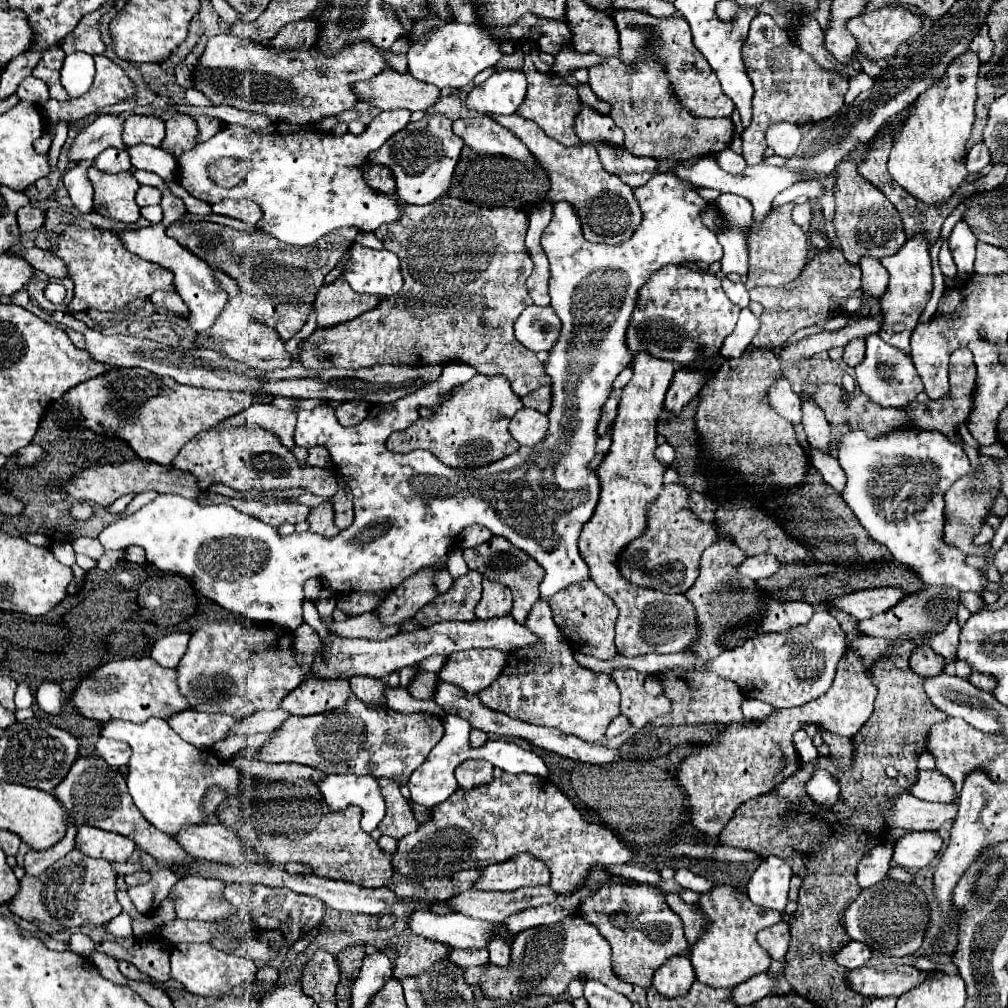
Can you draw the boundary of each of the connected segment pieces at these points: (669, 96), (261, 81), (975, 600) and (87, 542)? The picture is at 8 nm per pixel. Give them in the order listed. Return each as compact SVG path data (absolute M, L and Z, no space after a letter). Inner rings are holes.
M605 58L603 64L589 68L589 86L599 100L609 102L609 116L625 132L625 148L633 156L665 158L673 162L687 160L697 154L717 154L727 146L717 146L723 140L731 140L733 126L723 120L699 120L691 116L675 98L669 80L661 72L661 66L651 58L639 58L637 66L621 66L619 58Z
M219 34L209 38L193 80L195 80L195 88L205 92L205 96L211 98L215 106L227 104L247 112L259 112L277 122L311 124L311 122L319 122L321 118L339 116L341 112L355 108L359 98L353 92L353 84L359 80L369 80L379 72L383 72L385 68L387 66L383 52L379 52L375 46L369 44L353 44L351 48L345 48L341 54L335 54L333 58L325 58L323 54L317 54L317 50L313 48L273 54L273 50L269 50L265 42L249 42L239 36Z
M965 592L965 594L963 594L963 604L969 608L969 612L971 612L971 614L981 612L981 610L983 610L983 606L985 606L985 602L979 598L979 594L977 594L977 592Z
M79 537L71 544L77 554L85 554L85 556L89 556L93 560L99 560L103 556L103 546L101 546L99 540L93 540L93 538L89 537Z

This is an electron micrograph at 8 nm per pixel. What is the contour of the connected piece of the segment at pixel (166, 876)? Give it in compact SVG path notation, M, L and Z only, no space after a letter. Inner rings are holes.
M145 852L141 854L141 862L143 862L145 868L149 868L151 880L149 880L149 884L129 888L129 896L131 896L133 904L137 906L137 910L141 914L149 914L151 910L155 910L161 904L161 900L167 898L169 890L173 888L175 874L171 870L167 870L167 868L159 868L153 862L153 856L149 856Z

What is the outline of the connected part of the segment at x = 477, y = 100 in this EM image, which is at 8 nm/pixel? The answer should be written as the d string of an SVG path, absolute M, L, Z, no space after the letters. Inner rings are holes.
M497 70L489 80L475 86L465 104L481 114L515 114L527 92L523 70Z

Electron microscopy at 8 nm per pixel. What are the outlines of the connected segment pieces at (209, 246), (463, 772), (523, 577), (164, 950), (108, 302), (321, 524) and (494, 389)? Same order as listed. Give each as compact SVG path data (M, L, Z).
M213 222L171 224L167 228L167 234L171 238L175 238L181 246L191 250L199 258L203 258L207 264L217 266L223 272L229 272L229 276L233 280L237 280L249 308L255 308L257 312L265 312L267 314L267 326L273 328L277 334L281 334L283 340L293 338L303 328L303 324L307 322L307 318L311 314L311 304L315 302L317 290L323 286L325 276L339 264L339 260L343 258L347 248L355 242L357 232L359 230L353 230L353 228L333 230L333 234L325 234L325 238L319 238L313 246L303 248L303 246L285 246L283 242L277 242L277 238L269 238L269 234L263 234L259 230L241 232L241 230L233 230L233 228L227 228L227 226L213 224Z
M467 760L455 770L455 777L461 790L469 792L493 780L493 764L485 760Z
M493 536L491 540L487 540L481 546L463 550L463 558L465 558L469 570L481 572L483 576L489 576L495 582L501 582L501 584L511 588L511 592L513 592L513 612L511 612L511 616L517 622L525 622L525 614L529 612L529 606L539 600L539 582L543 580L545 570L541 570L541 566L537 566L537 562L533 562L533 558L529 558L529 554L515 548L509 540L505 540L501 536Z
M143 940L143 942L135 942L131 948L125 948L119 942L97 942L95 950L103 952L115 960L127 960L127 962L135 964L141 972L155 978L157 982L171 980L169 944Z
M69 226L69 230L61 236L59 246L53 252L65 264L69 264L69 274L71 280L75 282L71 312L83 312L91 308L101 308L109 312L123 308L135 298L149 298L155 290L175 292L173 274L169 270L145 262L135 254L129 254L111 230L103 230L103 228L83 230L77 226Z
M325 502L317 508L311 508L311 514L309 514L309 524L311 524L311 532L317 532L317 534L323 534L323 536L335 536L339 530L333 522L333 506L331 502Z
M477 374L469 382L457 386L453 392L445 394L439 406L433 410L433 416L419 418L409 428L391 434L387 440L387 448L391 452L411 452L417 448L429 450L435 458L439 458L445 466L467 470L487 466L497 462L509 454L513 454L519 444L509 434L509 420L523 404L517 394L513 394L509 382L501 376L483 376Z

